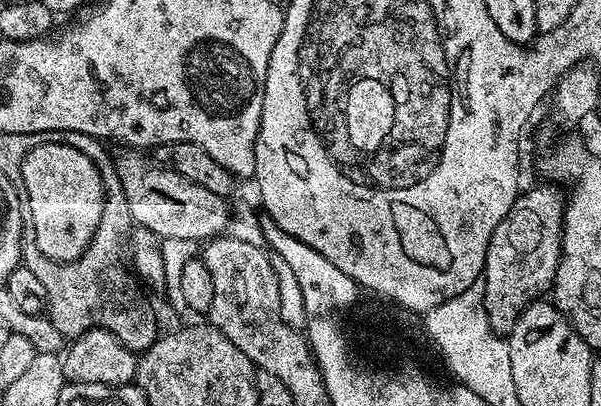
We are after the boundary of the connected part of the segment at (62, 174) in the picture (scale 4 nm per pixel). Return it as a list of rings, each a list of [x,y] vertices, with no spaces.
[[[45,142],[26,155],[19,179],[38,252],[52,262],[79,259],[99,228],[104,207],[103,182],[93,161],[72,146]]]

